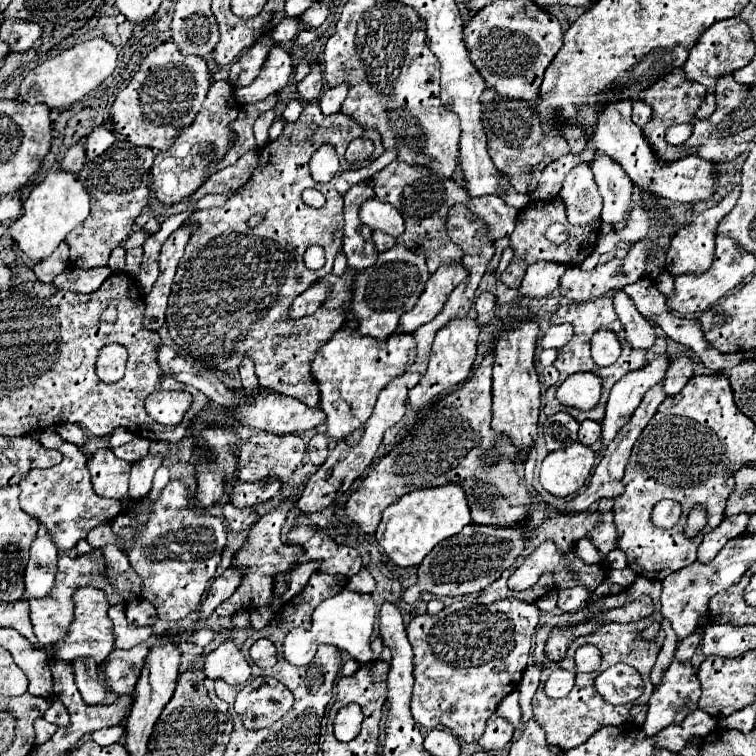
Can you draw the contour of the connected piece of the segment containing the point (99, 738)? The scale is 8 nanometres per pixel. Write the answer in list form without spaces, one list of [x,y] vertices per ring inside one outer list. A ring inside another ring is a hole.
[[[119,724],[119,726],[111,726],[111,728],[105,728],[105,730],[97,730],[91,734],[91,740],[101,744],[101,746],[109,746],[109,744],[115,744],[125,732],[125,724]]]

